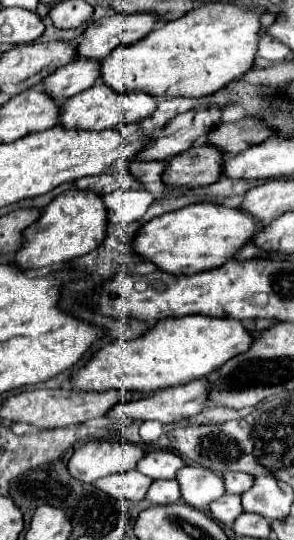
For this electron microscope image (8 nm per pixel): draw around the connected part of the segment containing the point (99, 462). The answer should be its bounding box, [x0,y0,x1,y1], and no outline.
[67,441,145,483]

